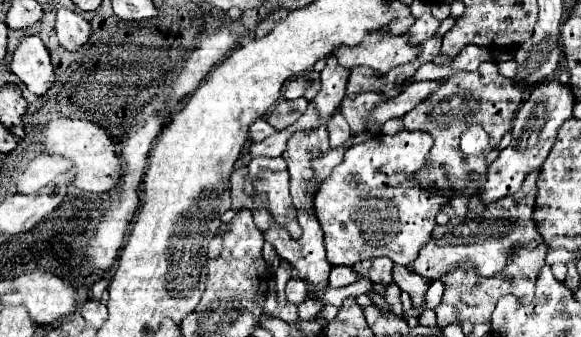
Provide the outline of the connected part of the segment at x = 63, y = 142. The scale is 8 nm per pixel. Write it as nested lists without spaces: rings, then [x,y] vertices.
[[[55,117],[43,127],[43,149],[45,153],[57,153],[73,161],[75,165],[75,177],[73,185],[91,193],[107,193],[111,191],[119,179],[121,179],[121,161],[117,153],[115,139],[103,129],[101,125],[95,125],[91,121],[77,121],[67,117]]]

